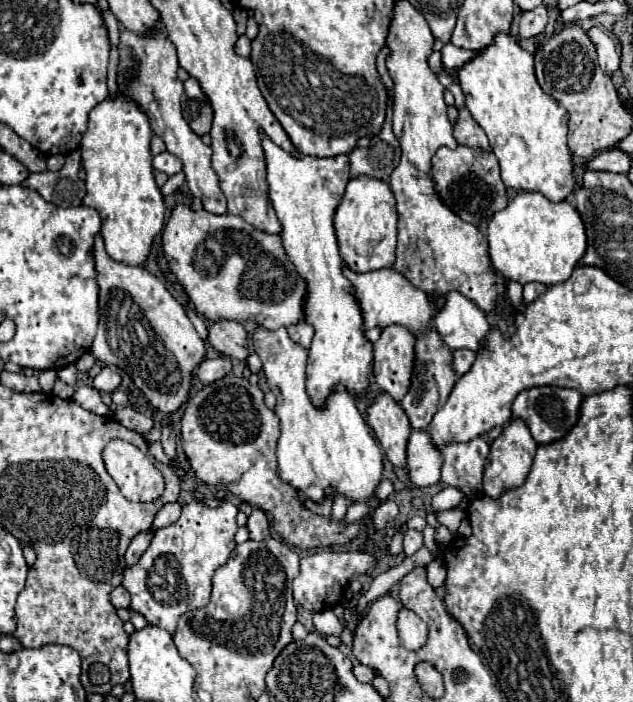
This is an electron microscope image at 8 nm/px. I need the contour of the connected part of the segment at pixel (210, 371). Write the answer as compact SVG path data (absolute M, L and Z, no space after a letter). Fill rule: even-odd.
M228 356L208 358L208 360L202 360L202 364L198 364L196 378L202 384L212 384L212 382L224 378L230 370L232 370L232 364L230 364L230 358Z

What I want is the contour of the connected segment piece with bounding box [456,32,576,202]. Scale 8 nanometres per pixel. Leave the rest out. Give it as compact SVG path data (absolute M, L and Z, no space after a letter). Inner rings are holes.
M498 32L492 44L478 50L472 60L468 60L462 68L456 70L456 78L466 96L466 108L490 140L492 152L500 162L502 182L506 184L506 188L536 190L552 202L562 202L576 188L576 180L572 174L572 154L566 146L568 112L540 88L534 76L534 54L524 50L512 38L512 34Z

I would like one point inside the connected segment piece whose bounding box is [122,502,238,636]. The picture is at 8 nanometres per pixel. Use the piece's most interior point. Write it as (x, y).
(173, 576)

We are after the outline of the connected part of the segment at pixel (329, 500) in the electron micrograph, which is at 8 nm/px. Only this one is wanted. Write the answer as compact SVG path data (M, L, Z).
M326 488L326 493L328 494L328 496L320 504L316 504L310 499L306 499L303 503L304 507L317 515L325 517L329 516L331 514L335 498L334 490L332 490L332 488Z

